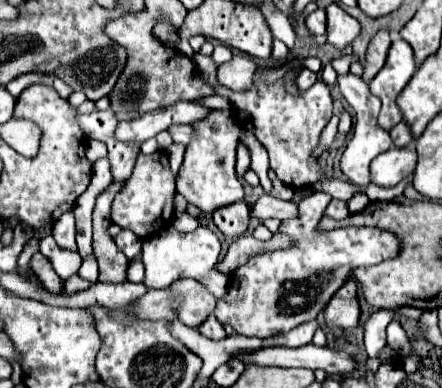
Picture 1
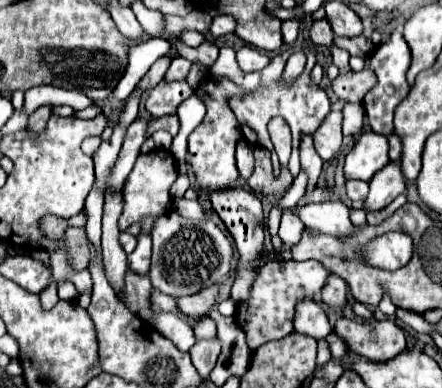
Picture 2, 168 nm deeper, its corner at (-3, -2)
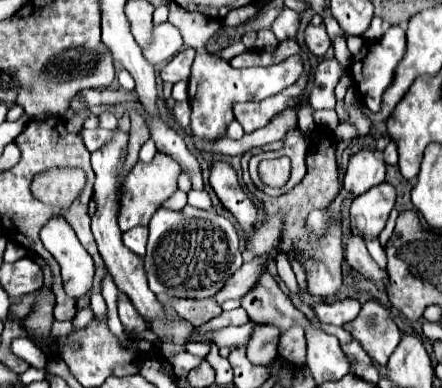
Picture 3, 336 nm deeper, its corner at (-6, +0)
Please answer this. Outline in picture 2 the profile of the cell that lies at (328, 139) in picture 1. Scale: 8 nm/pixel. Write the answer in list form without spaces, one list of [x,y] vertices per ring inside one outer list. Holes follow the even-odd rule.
[[[300,173],[300,175],[294,179],[292,187],[286,191],[286,195],[278,201],[278,209],[280,209],[280,211],[292,209],[292,207],[300,201],[300,197],[304,195],[304,191],[306,191],[306,175]]]

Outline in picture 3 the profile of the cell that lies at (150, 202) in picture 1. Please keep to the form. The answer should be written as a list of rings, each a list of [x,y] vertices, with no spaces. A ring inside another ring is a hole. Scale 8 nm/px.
[[[157,153],[153,161],[143,163],[137,161],[137,165],[129,171],[125,183],[123,183],[123,195],[121,195],[121,213],[119,213],[119,227],[121,231],[129,231],[137,225],[147,225],[151,215],[159,209],[159,205],[177,191],[177,177],[179,177],[179,163],[167,157],[165,153]]]

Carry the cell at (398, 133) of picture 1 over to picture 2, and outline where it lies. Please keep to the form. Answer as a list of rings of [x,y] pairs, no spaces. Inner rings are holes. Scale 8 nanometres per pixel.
[[[392,133],[390,137],[388,137],[388,143],[390,143],[390,159],[394,161],[394,163],[400,163],[400,155],[402,155],[402,143],[400,143],[400,139],[398,139],[398,135],[396,133]]]

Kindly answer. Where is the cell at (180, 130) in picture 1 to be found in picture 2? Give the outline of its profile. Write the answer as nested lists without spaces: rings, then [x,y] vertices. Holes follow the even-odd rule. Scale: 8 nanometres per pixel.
[[[166,115],[166,117],[160,117],[160,119],[152,119],[150,125],[148,125],[148,135],[152,135],[158,129],[166,129],[174,137],[178,133],[178,129],[180,129],[178,115]]]

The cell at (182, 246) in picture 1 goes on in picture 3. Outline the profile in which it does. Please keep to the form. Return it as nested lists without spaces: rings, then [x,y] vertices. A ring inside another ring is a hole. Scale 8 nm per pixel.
[[[185,205],[181,211],[157,209],[151,217],[145,271],[155,295],[213,297],[241,265],[237,231],[229,219],[217,215],[213,209],[203,211]]]

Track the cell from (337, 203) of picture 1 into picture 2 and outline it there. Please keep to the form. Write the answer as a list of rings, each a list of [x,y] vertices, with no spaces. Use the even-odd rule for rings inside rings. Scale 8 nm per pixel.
[[[324,201],[310,203],[298,209],[300,219],[312,231],[324,231],[324,235],[336,235],[338,239],[344,235],[352,235],[354,225],[348,217],[348,207],[340,201]]]

